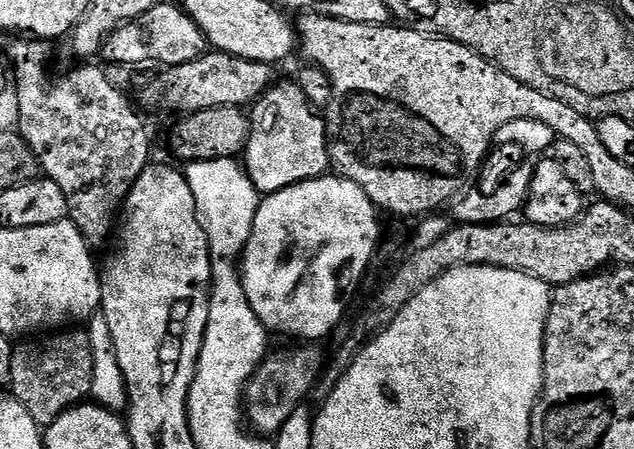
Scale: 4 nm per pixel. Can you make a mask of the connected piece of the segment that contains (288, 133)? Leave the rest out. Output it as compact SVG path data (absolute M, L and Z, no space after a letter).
M288 80L288 82L277 81L270 89L266 91L258 99L258 101L251 107L250 117L252 119L252 131L248 137L248 147L244 150L242 155L242 165L245 170L247 170L250 180L254 184L254 188L261 195L267 196L278 192L279 190L285 190L290 188L294 184L299 182L309 182L312 178L323 178L329 173L330 170L330 159L328 157L328 128L325 122L325 119L321 117L318 111L313 108L310 104L310 100L306 100L305 94L302 92L302 88L298 88L295 84L295 81Z

